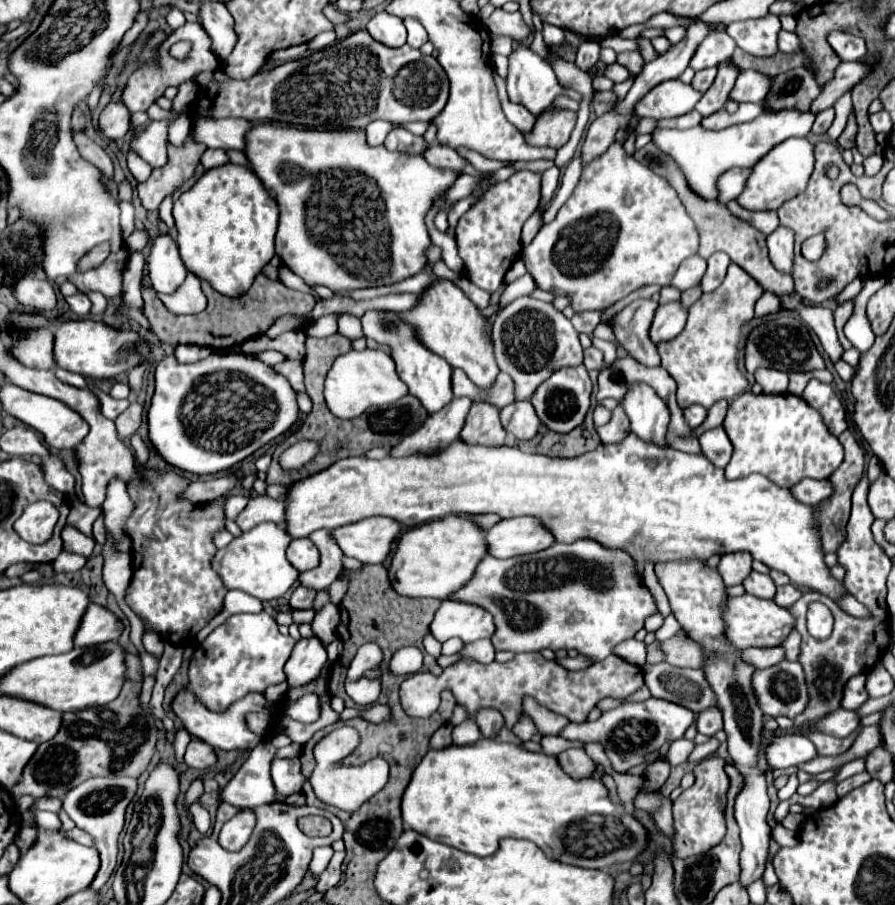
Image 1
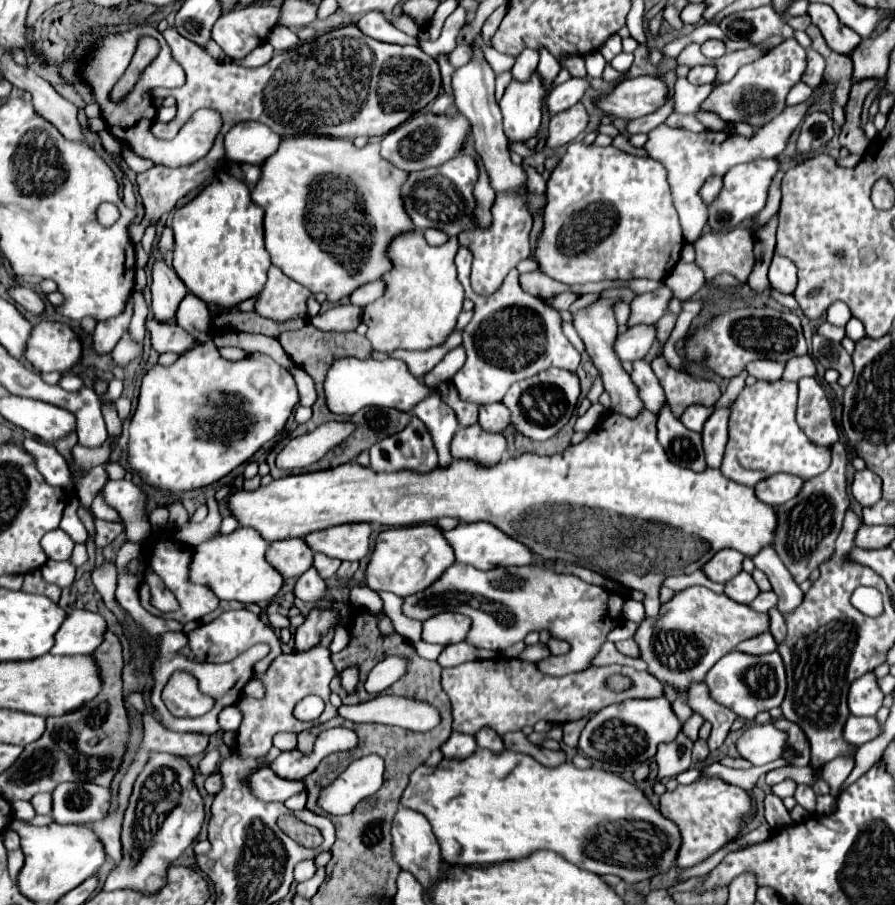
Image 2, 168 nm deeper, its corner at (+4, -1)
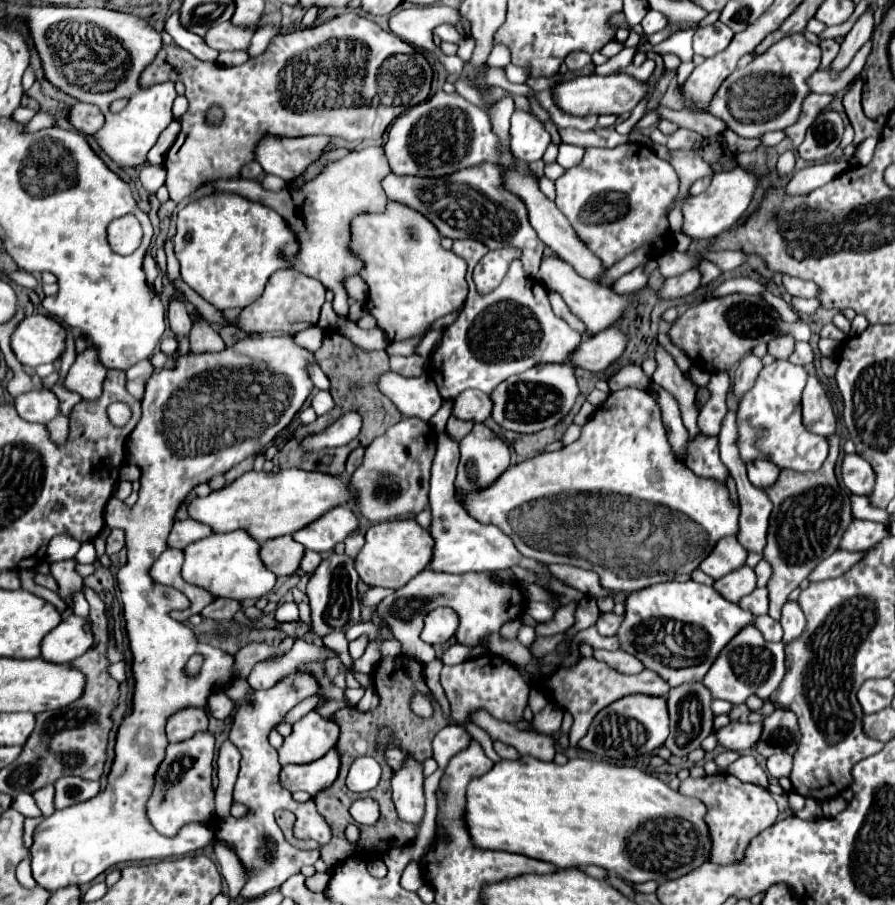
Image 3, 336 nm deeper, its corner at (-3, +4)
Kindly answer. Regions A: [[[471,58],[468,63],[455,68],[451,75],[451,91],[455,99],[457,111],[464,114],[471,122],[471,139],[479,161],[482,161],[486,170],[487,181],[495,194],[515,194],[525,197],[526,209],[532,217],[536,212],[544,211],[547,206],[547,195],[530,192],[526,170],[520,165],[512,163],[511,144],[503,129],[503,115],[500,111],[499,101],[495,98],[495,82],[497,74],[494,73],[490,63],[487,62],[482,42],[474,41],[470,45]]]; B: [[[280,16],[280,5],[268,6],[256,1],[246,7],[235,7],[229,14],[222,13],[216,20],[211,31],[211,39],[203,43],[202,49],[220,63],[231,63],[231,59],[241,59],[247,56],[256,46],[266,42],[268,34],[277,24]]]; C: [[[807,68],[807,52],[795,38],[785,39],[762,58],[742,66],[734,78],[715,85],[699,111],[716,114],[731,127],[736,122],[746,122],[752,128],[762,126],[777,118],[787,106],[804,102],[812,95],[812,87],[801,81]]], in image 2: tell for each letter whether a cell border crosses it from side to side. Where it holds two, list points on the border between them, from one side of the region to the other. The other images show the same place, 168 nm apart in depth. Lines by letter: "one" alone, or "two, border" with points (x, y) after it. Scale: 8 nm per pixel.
A: one
B: two, border (210, 39), (227, 57), (231, 58)
C: two, border (800, 81), (787, 93), (785, 97), (787, 105)

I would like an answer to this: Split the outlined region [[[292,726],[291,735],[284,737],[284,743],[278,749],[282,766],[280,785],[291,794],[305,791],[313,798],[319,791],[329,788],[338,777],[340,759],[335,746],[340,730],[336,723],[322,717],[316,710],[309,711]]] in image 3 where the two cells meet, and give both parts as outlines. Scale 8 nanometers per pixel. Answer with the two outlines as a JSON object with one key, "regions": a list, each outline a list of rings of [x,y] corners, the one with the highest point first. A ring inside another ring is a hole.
{"regions":[[[[316,710],[309,711],[303,718],[292,724],[293,731],[288,737],[284,737],[284,743],[278,749],[279,764],[307,764],[325,756],[329,750],[336,746],[340,730],[336,723],[322,717]]],[[[336,748],[329,750],[325,756],[307,764],[289,764],[280,769],[280,785],[293,794],[305,791],[314,797],[323,789],[329,788],[337,779],[340,759]]]]}

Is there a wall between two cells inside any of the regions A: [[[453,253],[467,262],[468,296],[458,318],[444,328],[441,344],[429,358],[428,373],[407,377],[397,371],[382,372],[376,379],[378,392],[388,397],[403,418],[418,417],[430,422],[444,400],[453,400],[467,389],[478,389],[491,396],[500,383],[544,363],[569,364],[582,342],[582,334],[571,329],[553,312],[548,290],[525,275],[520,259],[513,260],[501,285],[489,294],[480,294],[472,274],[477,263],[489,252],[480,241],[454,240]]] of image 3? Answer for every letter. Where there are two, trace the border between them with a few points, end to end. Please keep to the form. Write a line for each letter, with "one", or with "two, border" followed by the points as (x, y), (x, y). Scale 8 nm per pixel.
A: two, border (426, 374), (436, 385), (437, 391), (443, 400)

